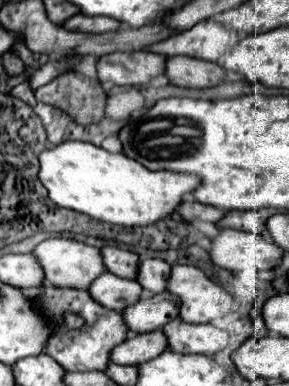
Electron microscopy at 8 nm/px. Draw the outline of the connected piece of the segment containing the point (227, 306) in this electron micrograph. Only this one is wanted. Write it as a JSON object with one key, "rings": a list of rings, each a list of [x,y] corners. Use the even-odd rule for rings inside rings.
{"rings":[[[171,264],[167,292],[179,298],[179,316],[189,324],[211,324],[231,310],[231,296],[199,268]]]}

